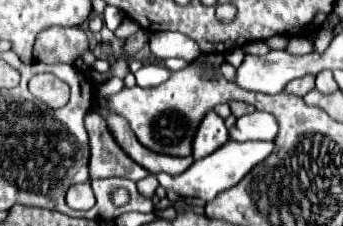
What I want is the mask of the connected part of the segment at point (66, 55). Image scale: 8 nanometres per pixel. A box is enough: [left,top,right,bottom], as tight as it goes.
[34,27,90,63]

